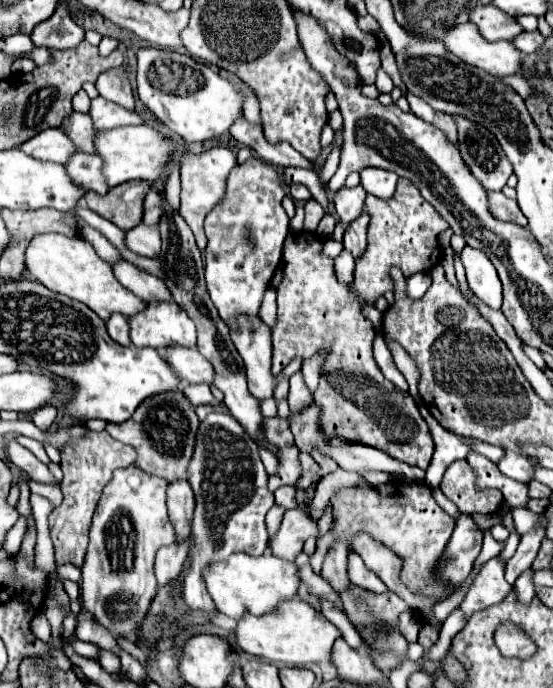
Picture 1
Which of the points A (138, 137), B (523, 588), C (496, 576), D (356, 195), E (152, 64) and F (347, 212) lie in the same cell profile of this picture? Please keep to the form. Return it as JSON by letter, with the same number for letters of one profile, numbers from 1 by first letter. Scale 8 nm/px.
{"A":1,"B":2,"C":3,"D":4,"E":5,"F":4}

